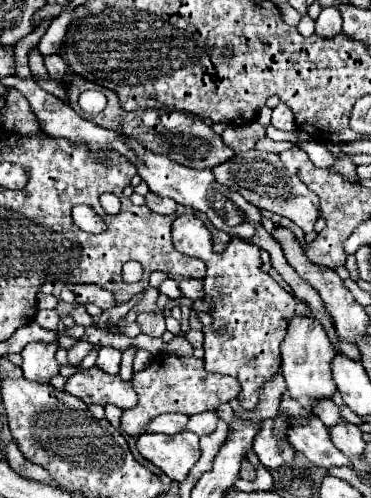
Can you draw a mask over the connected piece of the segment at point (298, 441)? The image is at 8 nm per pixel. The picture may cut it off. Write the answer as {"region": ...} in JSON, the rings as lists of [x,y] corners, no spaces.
{"region":[[[288,392],[282,396],[280,412],[292,418],[288,442],[298,452],[302,452],[314,466],[328,470],[340,466],[352,468],[352,462],[332,444],[328,428],[322,426],[322,422],[318,422],[316,416],[310,416],[296,400],[292,400]]]}

